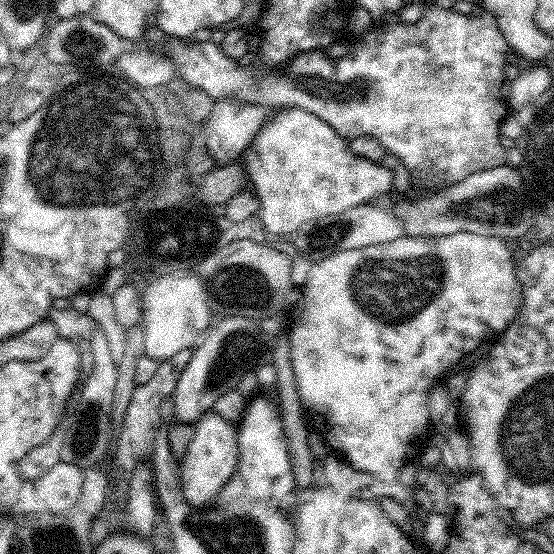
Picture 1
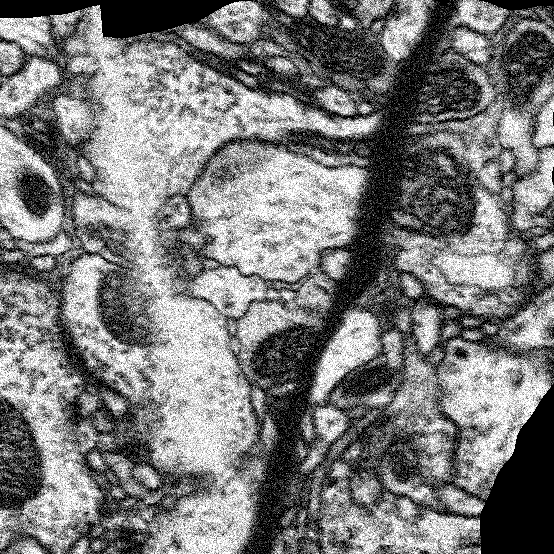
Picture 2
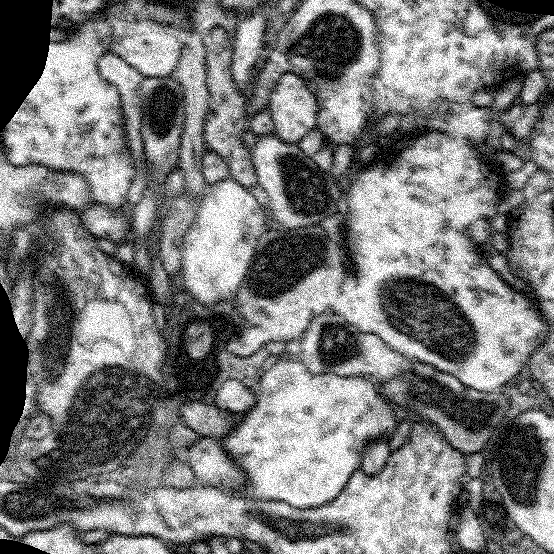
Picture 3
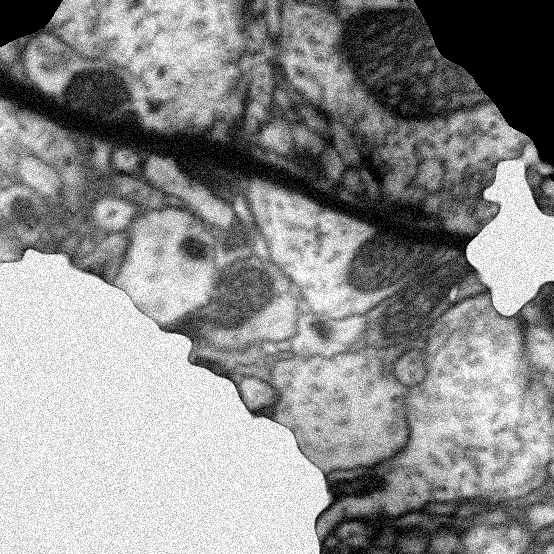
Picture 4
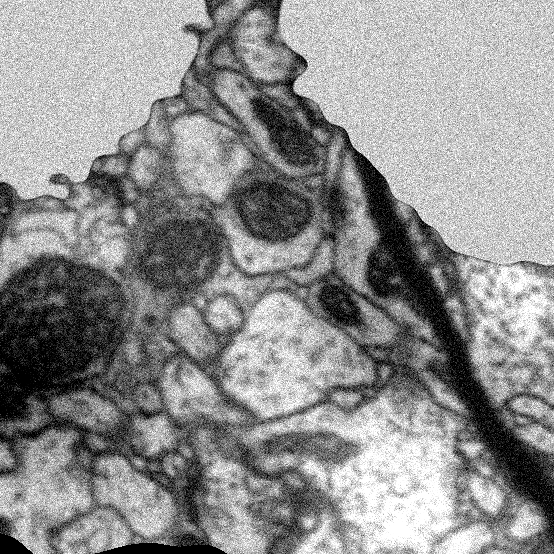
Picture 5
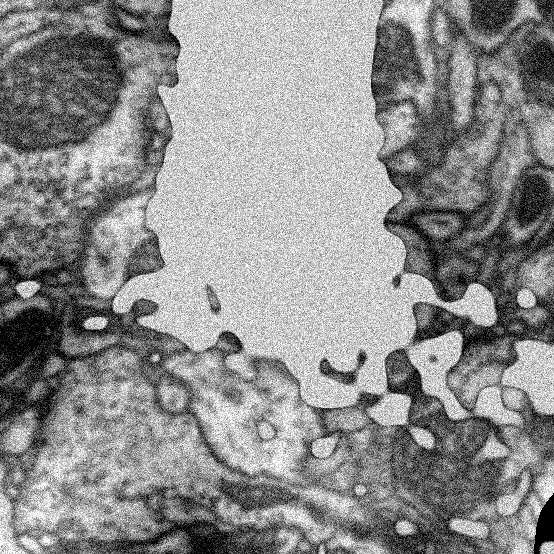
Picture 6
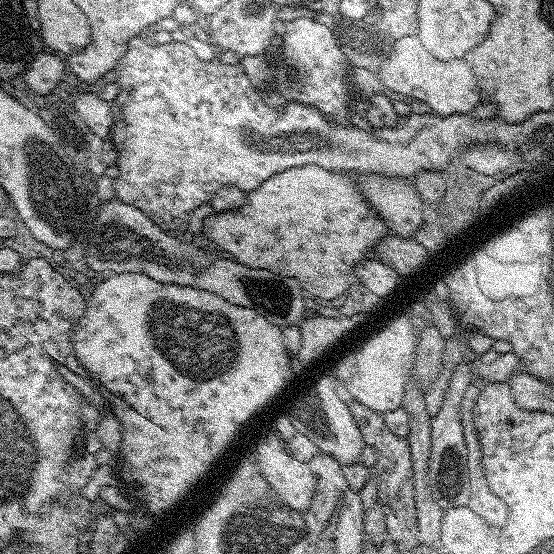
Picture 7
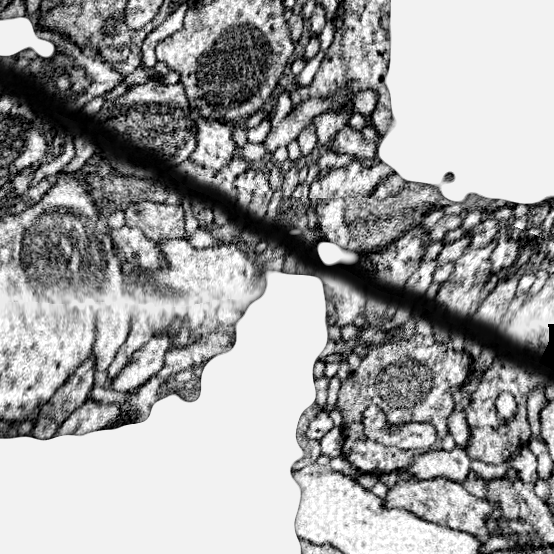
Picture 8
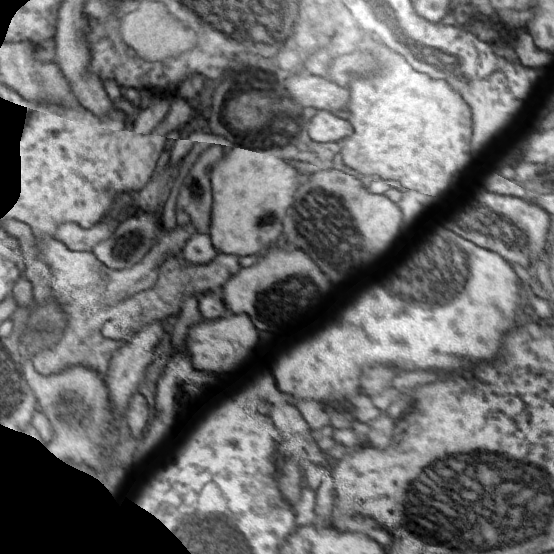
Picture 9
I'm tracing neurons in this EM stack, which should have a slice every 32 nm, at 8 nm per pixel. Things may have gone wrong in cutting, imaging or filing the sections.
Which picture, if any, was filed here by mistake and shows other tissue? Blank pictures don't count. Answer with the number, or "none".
8

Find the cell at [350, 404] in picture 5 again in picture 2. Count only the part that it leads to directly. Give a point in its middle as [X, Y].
[176, 213]

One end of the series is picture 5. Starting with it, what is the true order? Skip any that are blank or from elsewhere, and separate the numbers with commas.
5, 1, 7, 3, 6, 9, 4, 2

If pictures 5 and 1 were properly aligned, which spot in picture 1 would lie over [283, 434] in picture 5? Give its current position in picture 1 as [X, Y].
[318, 99]

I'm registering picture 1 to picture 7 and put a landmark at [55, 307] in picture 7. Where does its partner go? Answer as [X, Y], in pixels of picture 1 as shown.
[542, 277]

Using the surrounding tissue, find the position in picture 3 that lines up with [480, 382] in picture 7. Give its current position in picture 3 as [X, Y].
[126, 203]

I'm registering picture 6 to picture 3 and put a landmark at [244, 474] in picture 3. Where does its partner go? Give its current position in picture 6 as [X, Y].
[298, 459]

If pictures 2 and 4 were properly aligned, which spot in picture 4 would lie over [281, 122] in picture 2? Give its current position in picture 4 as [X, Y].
[385, 489]

